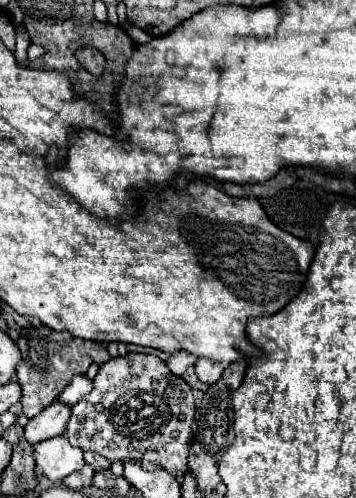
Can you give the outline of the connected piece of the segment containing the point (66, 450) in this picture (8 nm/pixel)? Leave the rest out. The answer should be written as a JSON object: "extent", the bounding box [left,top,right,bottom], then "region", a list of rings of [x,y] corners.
{"extent":[34,436,86,482],"region":[[[56,436],[36,444],[34,458],[38,470],[54,482],[64,480],[64,476],[70,476],[86,464],[82,450],[72,446],[66,436]]]}

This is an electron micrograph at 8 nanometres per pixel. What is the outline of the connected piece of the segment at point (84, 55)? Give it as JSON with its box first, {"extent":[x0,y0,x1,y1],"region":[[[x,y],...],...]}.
{"extent":[76,48,106,74],"region":[[[80,48],[80,50],[76,52],[76,58],[80,60],[80,64],[82,64],[88,72],[92,72],[92,74],[102,74],[106,60],[104,60],[104,56],[102,56],[98,50]]]}

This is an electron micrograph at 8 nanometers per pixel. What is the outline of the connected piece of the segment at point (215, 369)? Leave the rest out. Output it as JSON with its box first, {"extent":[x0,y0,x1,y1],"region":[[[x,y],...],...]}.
{"extent":[196,358,224,384],"region":[[[198,358],[198,362],[196,362],[196,374],[198,374],[200,382],[214,384],[220,380],[222,372],[224,372],[224,366],[218,362],[212,362],[208,358]]]}

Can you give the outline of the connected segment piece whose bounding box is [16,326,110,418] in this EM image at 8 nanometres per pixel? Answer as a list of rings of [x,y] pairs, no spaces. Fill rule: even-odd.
[[[38,326],[38,328],[26,328],[22,330],[18,338],[18,348],[22,352],[22,362],[16,370],[18,382],[22,386],[22,408],[28,418],[38,416],[48,404],[56,400],[56,396],[62,392],[66,384],[78,374],[86,374],[88,366],[92,362],[102,364],[110,360],[106,348],[102,342],[86,342],[80,338],[70,336],[68,332],[56,332],[48,326]]]

